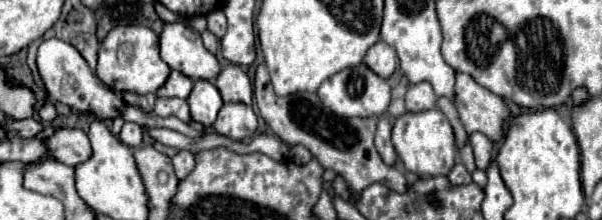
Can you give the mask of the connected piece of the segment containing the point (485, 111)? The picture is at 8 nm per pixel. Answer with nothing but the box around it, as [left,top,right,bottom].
[455,74,509,140]

